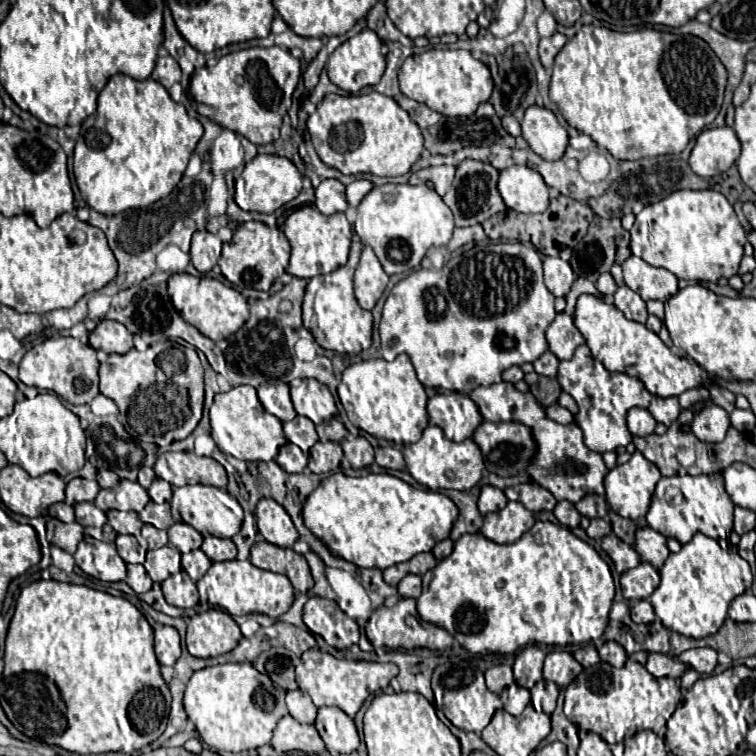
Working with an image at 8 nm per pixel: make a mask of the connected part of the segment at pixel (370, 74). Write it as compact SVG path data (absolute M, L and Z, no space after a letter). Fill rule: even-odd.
M363 29L355 37L343 41L331 53L331 57L327 61L327 71L329 71L331 83L335 83L337 87L341 87L347 93L357 93L367 85L377 85L383 71L385 71L385 55L383 55L381 47L383 47L381 39L371 29Z

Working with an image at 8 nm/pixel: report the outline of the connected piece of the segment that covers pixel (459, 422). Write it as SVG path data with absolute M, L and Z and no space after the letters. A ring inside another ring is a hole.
M441 393L427 401L429 423L443 429L447 439L465 441L481 425L483 417L477 405L461 393Z

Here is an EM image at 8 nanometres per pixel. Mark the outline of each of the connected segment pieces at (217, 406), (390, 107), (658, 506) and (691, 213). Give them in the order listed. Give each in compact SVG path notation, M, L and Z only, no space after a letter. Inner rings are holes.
M239 385L227 393L217 393L209 415L211 415L213 441L217 443L217 447L223 453L233 455L237 459L273 461L279 453L279 447L283 447L287 443L281 421L277 417L273 417L271 413L263 411L263 405L259 403L257 391L253 387Z
M377 91L347 97L327 95L309 115L307 131L321 161L345 175L405 175L423 151L423 135L417 123L411 121L393 97Z
M711 473L711 475L673 475L673 477L661 477L661 481L657 483L655 495L653 495L653 503L649 507L647 513L647 525L657 529L661 535L665 537L675 537L681 543L691 541L691 537L695 533L703 533L711 539L727 539L729 533L733 531L733 503L723 487L723 477L719 473ZM667 487L675 487L681 491L683 499L681 503L673 505L665 499L665 491Z
M681 189L669 197L647 205L631 227L631 251L653 267L671 271L677 279L711 281L737 275L743 259L747 235L737 219L733 205L719 191Z

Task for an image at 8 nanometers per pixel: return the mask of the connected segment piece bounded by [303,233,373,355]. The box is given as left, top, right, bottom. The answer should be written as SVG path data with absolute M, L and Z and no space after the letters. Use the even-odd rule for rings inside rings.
M353 233L349 261L343 267L339 267L337 271L327 273L327 275L317 275L317 277L309 279L309 283L307 283L305 301L303 301L303 325L313 333L315 341L323 349L353 355L353 353L361 353L371 347L373 315L371 315L371 311L361 309L353 295L353 273L355 273L361 251L363 251L363 243Z

